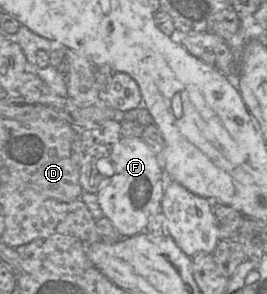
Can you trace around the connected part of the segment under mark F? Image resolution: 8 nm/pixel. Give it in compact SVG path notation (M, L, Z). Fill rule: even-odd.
M121 137L110 150L113 174L103 177L97 192L98 203L122 238L145 232L150 218L161 211L164 171L157 155L141 137Z

